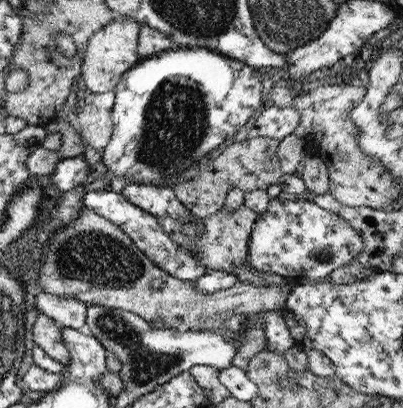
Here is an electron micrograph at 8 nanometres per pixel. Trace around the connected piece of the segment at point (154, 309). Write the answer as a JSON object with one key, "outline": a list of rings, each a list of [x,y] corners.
{"outline":[[[82,208],[76,222],[70,227],[58,231],[54,239],[50,239],[50,247],[45,251],[46,257],[40,259],[40,271],[36,281],[45,293],[74,298],[87,306],[106,306],[134,313],[146,321],[164,321],[166,328],[186,329],[190,331],[213,331],[225,337],[237,337],[239,333],[228,327],[228,320],[234,315],[256,315],[262,312],[282,311],[286,307],[286,299],[292,293],[293,283],[284,280],[283,285],[254,285],[253,283],[236,283],[226,290],[216,291],[212,295],[204,295],[198,291],[196,283],[175,279],[164,269],[158,268],[145,253],[133,243],[126,232],[105,216],[88,208]]]}

